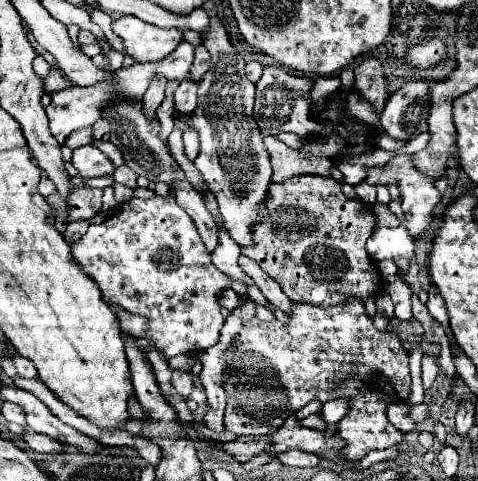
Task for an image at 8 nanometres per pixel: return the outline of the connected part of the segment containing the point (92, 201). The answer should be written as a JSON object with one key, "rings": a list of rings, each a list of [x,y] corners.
{"rings":[[[73,189],[67,197],[67,223],[90,220],[101,212],[103,189]]]}

